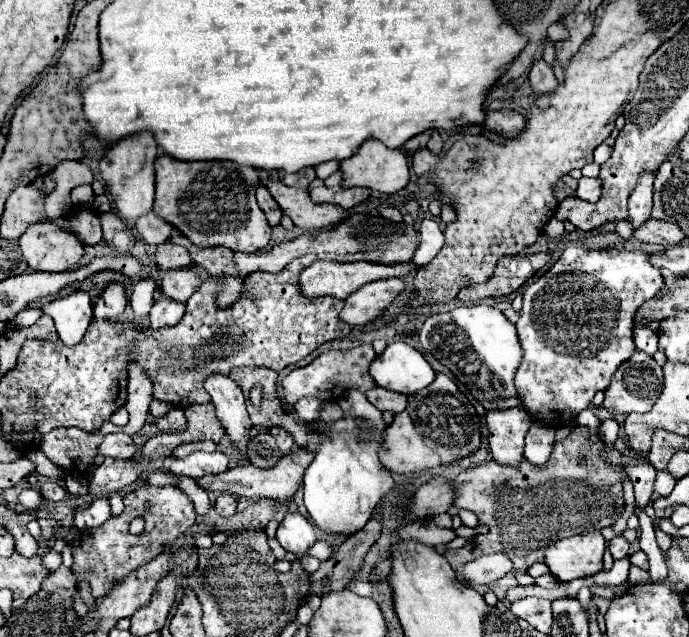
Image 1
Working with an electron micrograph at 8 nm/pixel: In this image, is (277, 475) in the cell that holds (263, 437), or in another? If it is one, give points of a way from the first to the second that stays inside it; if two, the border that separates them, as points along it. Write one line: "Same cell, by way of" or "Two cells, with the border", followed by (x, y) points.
Two cells, with the border (249, 463), (251, 465), (254, 465), (256, 468), (271, 468), (280, 461), (280, 458), (282, 458), (283, 455)

